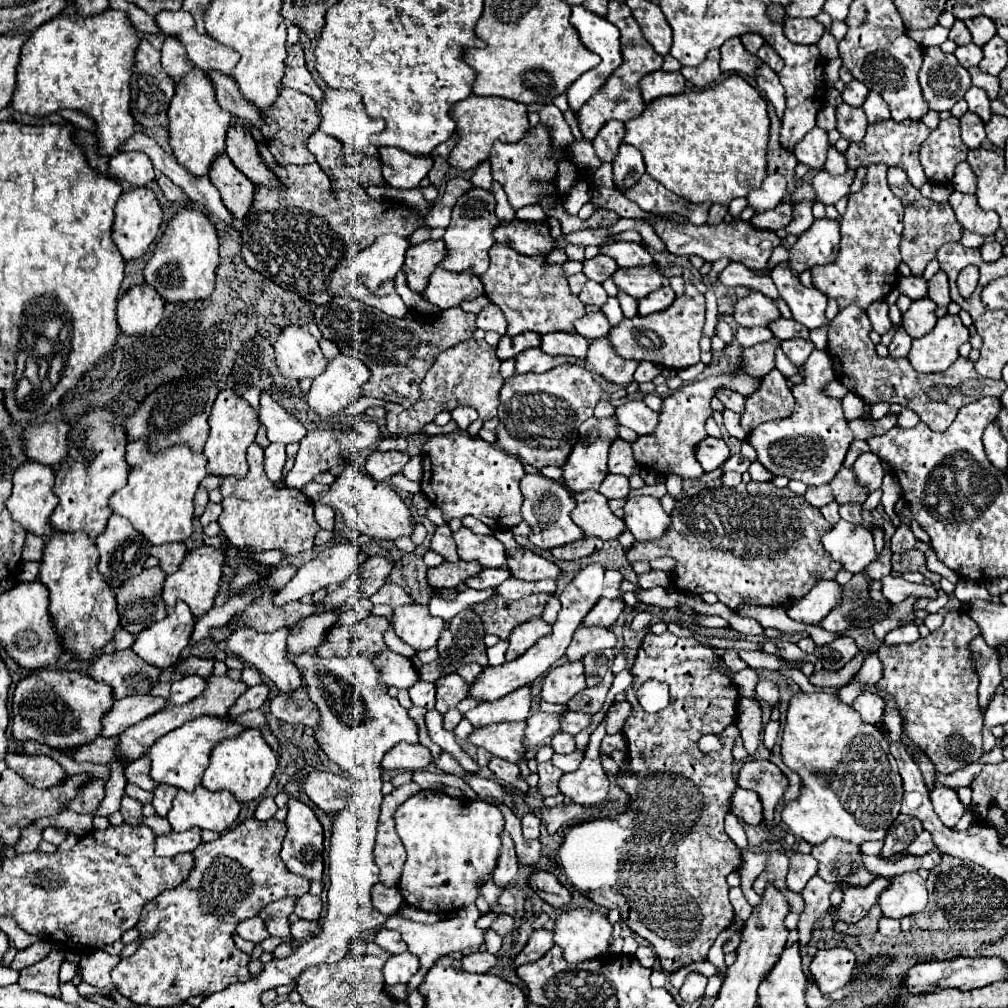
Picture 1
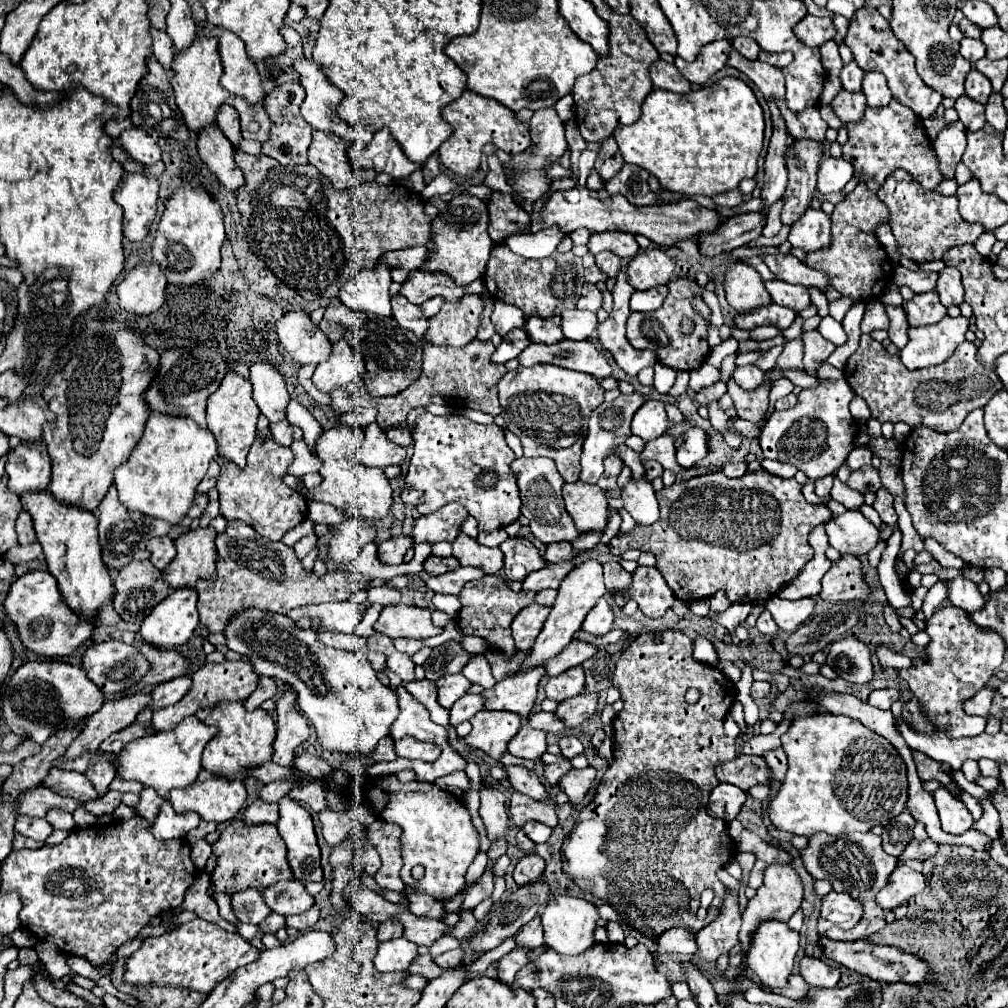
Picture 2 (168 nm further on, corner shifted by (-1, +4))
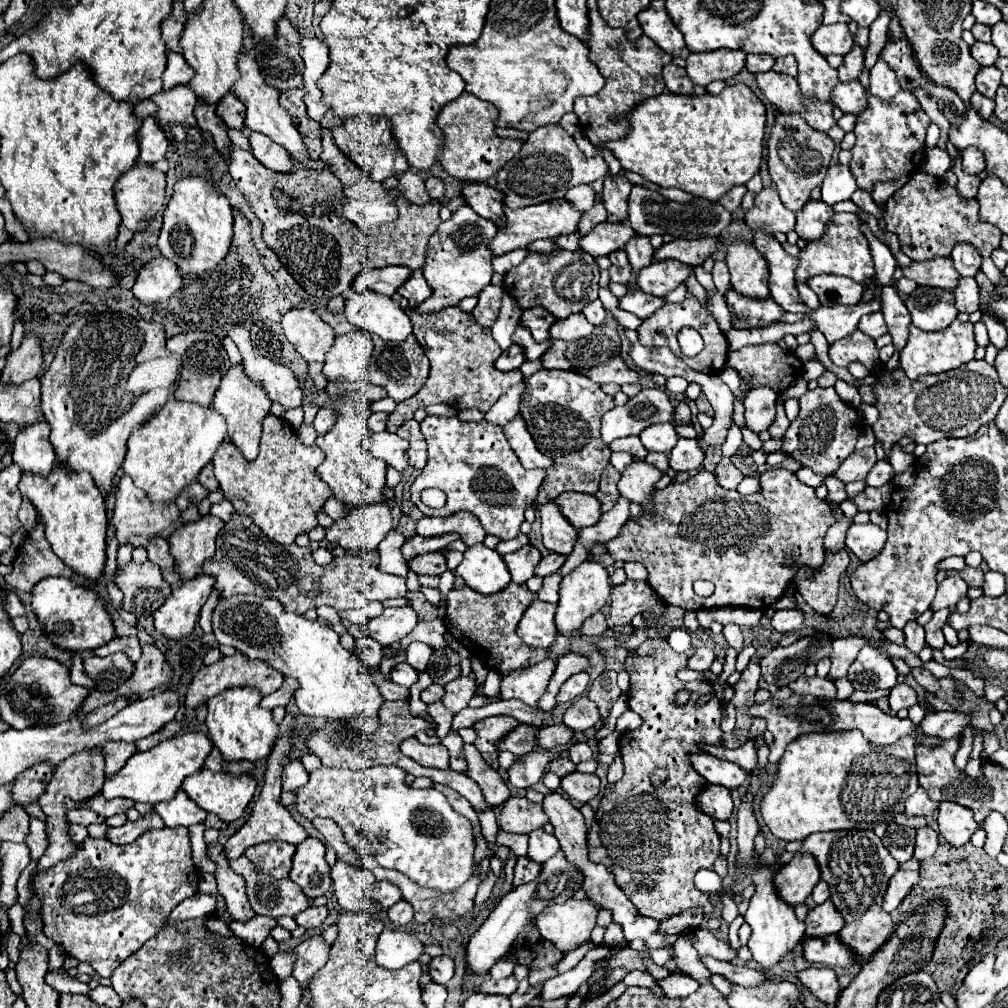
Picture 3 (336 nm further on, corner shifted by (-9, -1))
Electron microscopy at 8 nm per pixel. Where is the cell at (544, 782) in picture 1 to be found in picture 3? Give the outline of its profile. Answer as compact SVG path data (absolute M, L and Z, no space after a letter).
M559 756L559 758L555 758L555 760L549 764L549 770L555 772L559 778L563 778L563 776L575 772L575 764L573 764L569 758L561 758L561 756Z

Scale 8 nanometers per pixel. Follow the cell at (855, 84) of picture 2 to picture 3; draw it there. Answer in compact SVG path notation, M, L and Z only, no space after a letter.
M855 46L849 54L843 56L841 66L837 68L839 80L841 82L845 82L845 80L857 80L859 74L861 74L861 70L863 70L863 50Z

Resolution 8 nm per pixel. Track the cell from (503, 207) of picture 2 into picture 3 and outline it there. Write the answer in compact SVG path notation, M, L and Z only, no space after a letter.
M465 184L461 188L461 194L465 202L483 218L493 220L499 228L505 226L505 214L503 214L503 196L489 188L487 184Z

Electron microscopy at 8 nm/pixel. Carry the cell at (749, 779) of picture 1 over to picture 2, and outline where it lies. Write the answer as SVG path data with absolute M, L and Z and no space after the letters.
M739 755L723 767L717 769L717 779L723 783L731 783L743 791L753 785L771 785L771 769L763 757L757 755Z

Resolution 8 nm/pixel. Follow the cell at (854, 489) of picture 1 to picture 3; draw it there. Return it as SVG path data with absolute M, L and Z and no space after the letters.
M883 460L883 462L877 462L873 466L873 470L867 474L867 484L869 486L883 486L883 484L891 482L893 476L895 476L893 466L887 460Z

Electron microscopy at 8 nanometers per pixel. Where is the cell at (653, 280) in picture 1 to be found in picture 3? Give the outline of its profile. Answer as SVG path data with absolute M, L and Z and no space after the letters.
M663 260L653 262L639 270L637 276L637 288L651 296L665 296L667 292L675 290L679 284L683 284L691 274L691 266L685 266L681 262Z

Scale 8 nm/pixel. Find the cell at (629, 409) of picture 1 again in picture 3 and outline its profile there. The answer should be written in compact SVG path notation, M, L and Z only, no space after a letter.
M653 424L649 428L645 428L641 434L639 434L643 446L649 450L649 452L671 452L673 446L677 444L677 434L675 434L675 428L671 424Z

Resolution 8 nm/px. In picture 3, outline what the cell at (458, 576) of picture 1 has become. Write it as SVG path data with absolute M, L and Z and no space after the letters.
M431 552L431 554L421 554L415 556L413 560L407 562L409 570L413 570L419 576L441 576L445 568L445 556L441 552Z

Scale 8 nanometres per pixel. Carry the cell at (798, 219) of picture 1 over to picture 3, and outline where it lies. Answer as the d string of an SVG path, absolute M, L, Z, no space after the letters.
M785 112L775 116L767 140L767 166L769 166L771 180L775 182L775 188L781 196L781 202L789 210L799 212L811 198L811 190L815 186L821 186L821 180L831 162L833 148L835 142L825 132L817 132L809 128L809 124L801 116L785 114Z

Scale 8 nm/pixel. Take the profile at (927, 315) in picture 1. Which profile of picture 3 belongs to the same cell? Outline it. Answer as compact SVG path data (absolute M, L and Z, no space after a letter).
M919 286L913 294L909 294L905 306L911 312L913 324L925 332L945 330L959 314L953 292L929 286Z

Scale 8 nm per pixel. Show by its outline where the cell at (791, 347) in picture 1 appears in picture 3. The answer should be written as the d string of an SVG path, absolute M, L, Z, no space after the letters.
M855 330L853 334L837 340L833 346L829 346L829 356L833 364L847 368L851 362L861 362L867 370L875 372L881 366L879 350L867 334L861 330Z

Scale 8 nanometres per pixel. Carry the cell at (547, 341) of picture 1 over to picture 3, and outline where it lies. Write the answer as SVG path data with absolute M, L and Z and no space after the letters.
M535 306L535 308L527 308L523 312L523 326L529 328L531 336L537 340L537 342L543 342L549 338L549 328L551 324L555 322L555 318L541 306Z

